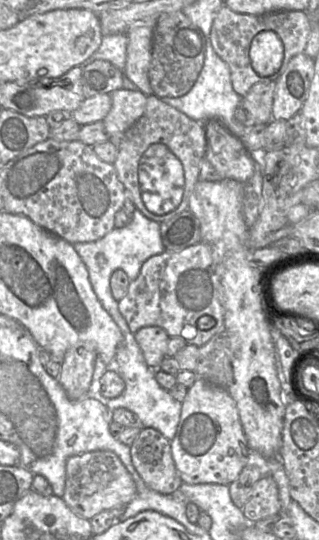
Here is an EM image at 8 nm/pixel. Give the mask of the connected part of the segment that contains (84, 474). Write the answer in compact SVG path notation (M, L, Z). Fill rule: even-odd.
M92 451L72 456L66 462L62 499L78 516L90 520L104 510L127 505L136 496L136 484L119 457L112 451Z

